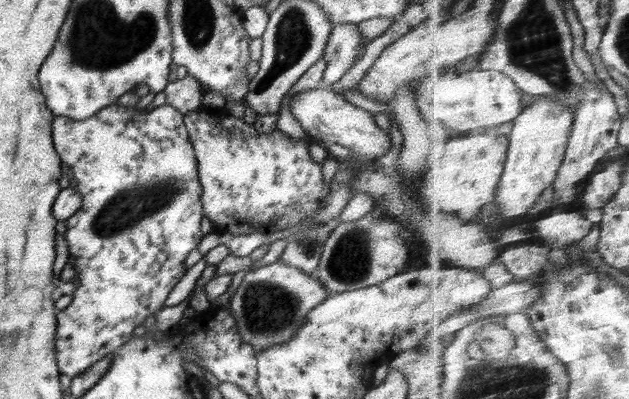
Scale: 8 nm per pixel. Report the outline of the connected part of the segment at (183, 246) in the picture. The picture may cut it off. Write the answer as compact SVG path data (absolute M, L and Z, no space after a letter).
M116 103L102 108L94 116L84 120L54 116L52 141L62 163L71 168L72 178L77 181L75 188L79 190L79 194L83 198L81 207L66 220L67 229L63 234L69 245L68 251L75 259L73 267L78 275L79 284L76 285L76 290L72 294L73 300L71 304L67 308L56 312L55 353L58 370L61 374L69 375L72 378L83 373L95 362L107 356L107 354L114 353L121 345L127 343L134 336L135 327L141 326L149 315L156 314L164 307L163 303L167 299L169 292L188 270L185 266L187 255L198 247L204 236L201 232L201 220L204 216L203 205L201 205L203 187L201 187L201 181L199 181L198 161L193 151L193 145L189 141L183 114L179 110L170 107L167 103L161 105L161 107L155 107L150 112L122 107Z

